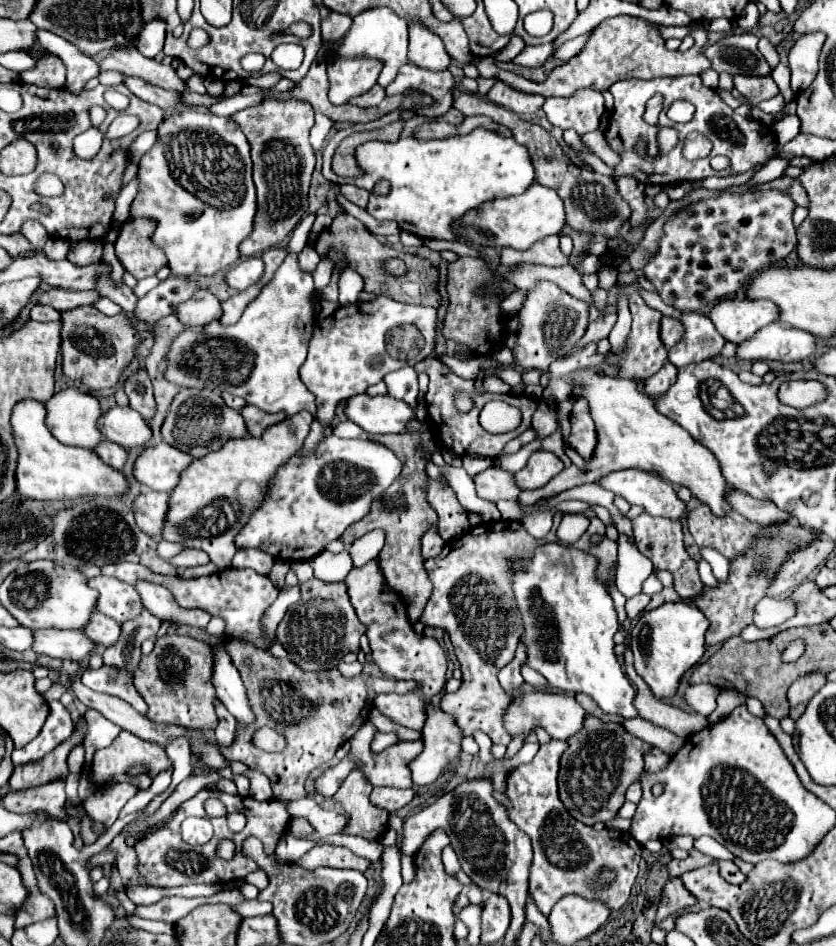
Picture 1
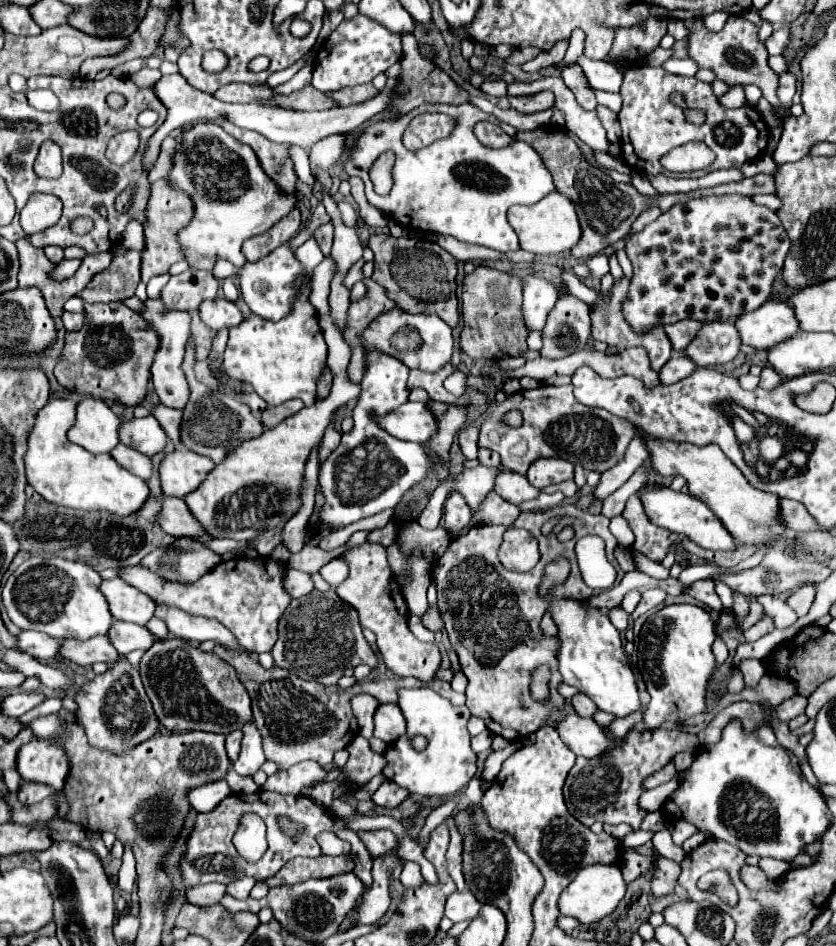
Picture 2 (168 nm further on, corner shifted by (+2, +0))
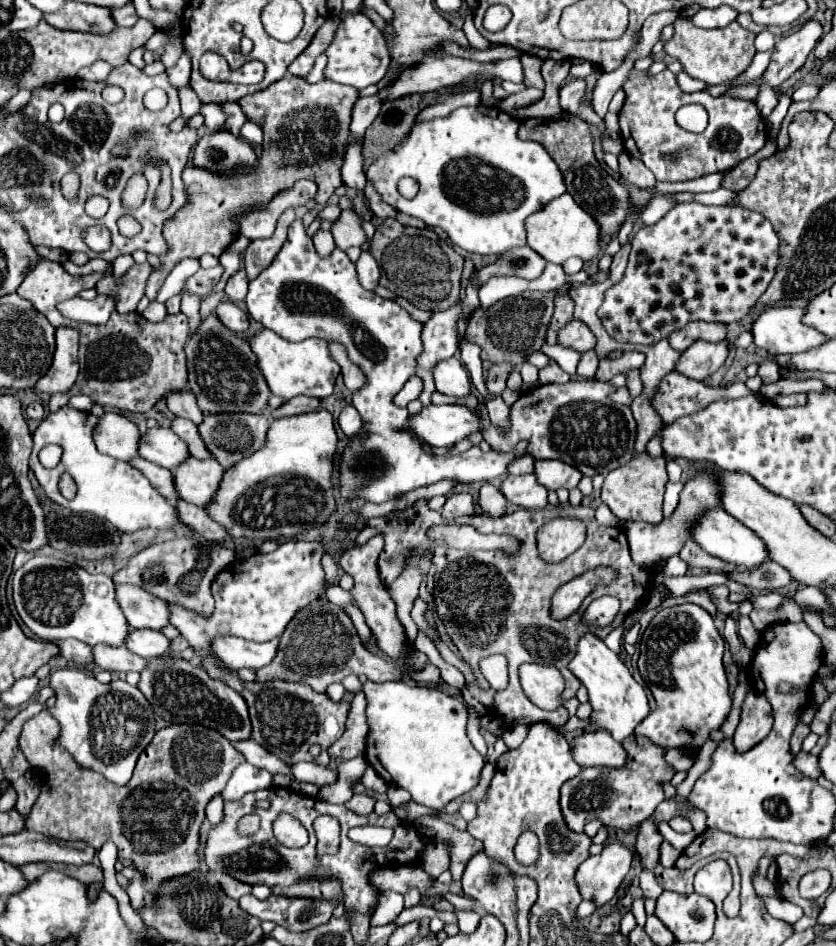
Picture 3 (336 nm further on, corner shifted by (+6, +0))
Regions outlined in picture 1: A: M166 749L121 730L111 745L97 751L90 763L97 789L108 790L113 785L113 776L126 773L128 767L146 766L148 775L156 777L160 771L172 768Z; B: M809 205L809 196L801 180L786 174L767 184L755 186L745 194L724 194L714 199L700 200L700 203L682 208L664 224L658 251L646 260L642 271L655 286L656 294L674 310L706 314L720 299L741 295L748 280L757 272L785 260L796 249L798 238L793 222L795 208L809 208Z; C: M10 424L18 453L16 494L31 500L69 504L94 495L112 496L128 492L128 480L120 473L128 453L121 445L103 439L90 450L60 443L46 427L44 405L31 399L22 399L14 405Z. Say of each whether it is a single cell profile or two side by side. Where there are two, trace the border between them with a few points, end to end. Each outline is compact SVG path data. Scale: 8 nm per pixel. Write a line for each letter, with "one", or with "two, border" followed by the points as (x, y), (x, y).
A: one
B: two, border (751, 191), (767, 188), (783, 189), (790, 195), (796, 205)
C: two, border (91, 450), (106, 464), (119, 470)

